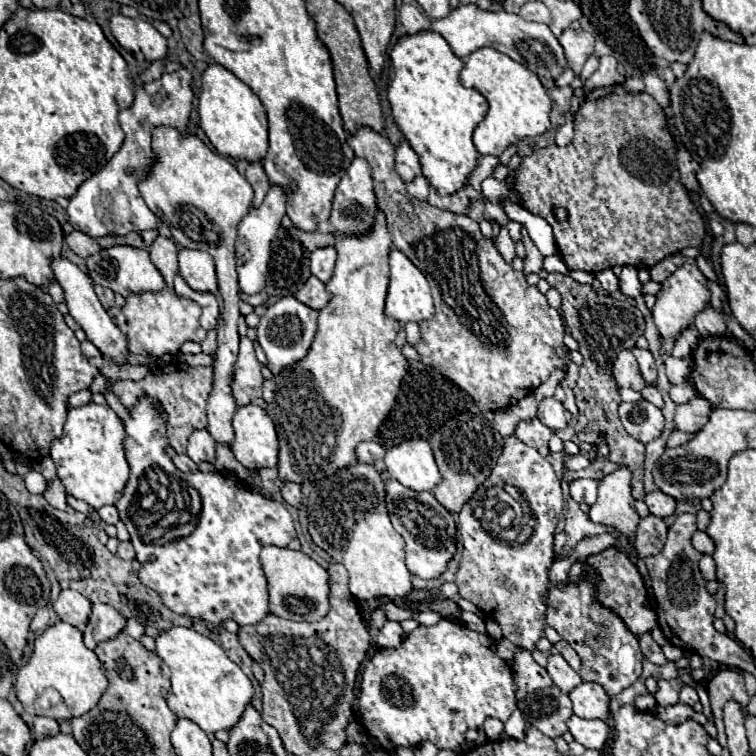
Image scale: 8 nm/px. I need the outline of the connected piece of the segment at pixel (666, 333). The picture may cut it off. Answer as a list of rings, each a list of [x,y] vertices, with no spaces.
[[[684,263],[676,273],[672,273],[666,281],[662,281],[662,289],[656,295],[656,305],[652,309],[654,323],[664,339],[678,339],[680,333],[688,327],[694,327],[694,319],[700,311],[710,305],[710,289],[708,279],[700,273],[696,263]]]

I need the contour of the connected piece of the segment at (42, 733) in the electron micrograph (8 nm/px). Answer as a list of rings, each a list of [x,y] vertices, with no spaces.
[[[34,717],[34,735],[38,739],[52,737],[52,735],[58,735],[58,733],[60,733],[60,729],[58,729],[56,719],[50,719],[50,717]]]

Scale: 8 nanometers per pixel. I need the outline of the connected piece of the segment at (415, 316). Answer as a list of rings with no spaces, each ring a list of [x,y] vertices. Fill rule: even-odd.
[[[398,249],[390,251],[390,285],[386,297],[386,317],[396,321],[424,321],[434,317],[434,303],[428,279]]]

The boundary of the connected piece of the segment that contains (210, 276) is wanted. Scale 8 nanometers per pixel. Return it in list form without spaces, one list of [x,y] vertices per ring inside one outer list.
[[[180,249],[178,263],[180,263],[182,279],[194,291],[200,291],[200,293],[216,293],[218,291],[216,271],[212,265],[212,257],[208,257],[208,253],[200,253],[200,251],[192,251],[192,249]]]

